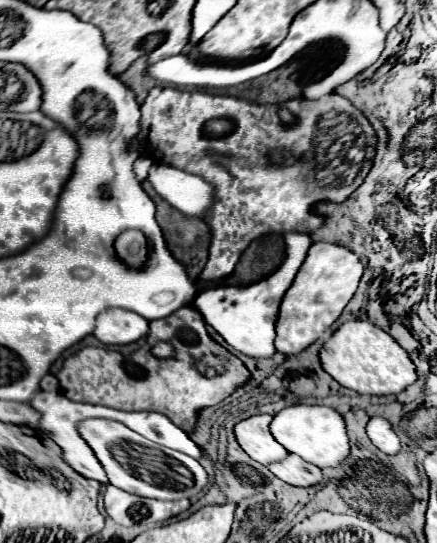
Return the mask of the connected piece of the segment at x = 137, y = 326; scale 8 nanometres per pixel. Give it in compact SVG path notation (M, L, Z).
M111 308L95 320L95 336L103 344L131 344L147 334L147 320L135 312Z

